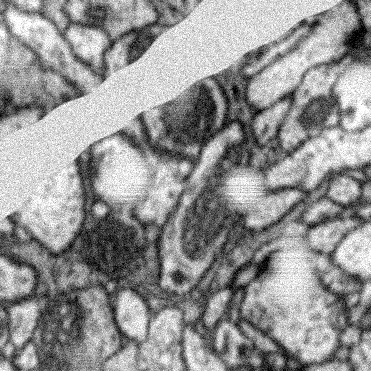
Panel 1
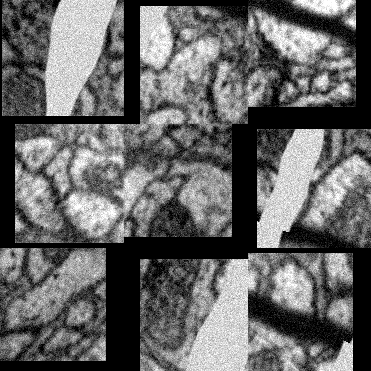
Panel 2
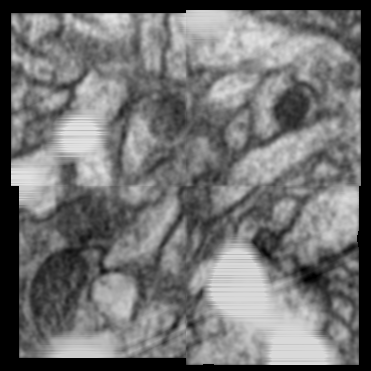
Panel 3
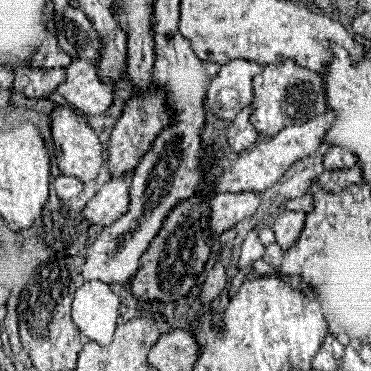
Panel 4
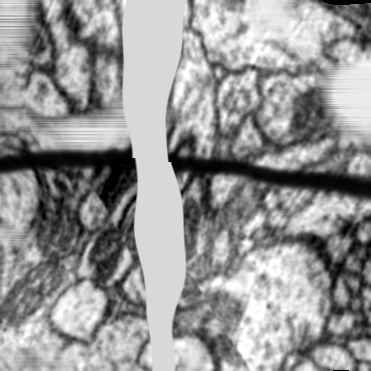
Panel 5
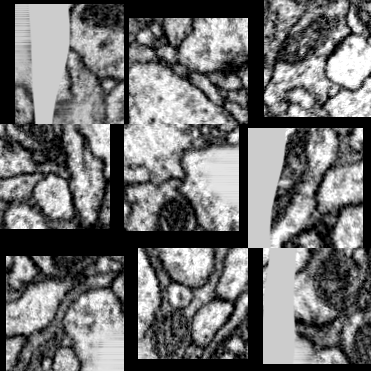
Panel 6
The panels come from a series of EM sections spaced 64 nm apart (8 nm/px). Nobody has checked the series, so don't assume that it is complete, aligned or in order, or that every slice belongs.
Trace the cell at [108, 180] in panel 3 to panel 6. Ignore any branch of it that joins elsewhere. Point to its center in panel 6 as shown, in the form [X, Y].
[188, 260]

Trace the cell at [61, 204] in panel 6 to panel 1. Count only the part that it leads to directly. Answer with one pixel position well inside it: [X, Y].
[89, 43]

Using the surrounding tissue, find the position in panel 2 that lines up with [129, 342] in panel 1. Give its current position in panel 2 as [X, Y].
[149, 63]

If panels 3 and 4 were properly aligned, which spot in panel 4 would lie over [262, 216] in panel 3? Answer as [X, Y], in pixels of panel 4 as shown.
[270, 230]

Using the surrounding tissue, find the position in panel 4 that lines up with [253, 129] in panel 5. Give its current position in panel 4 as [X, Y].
[244, 127]

